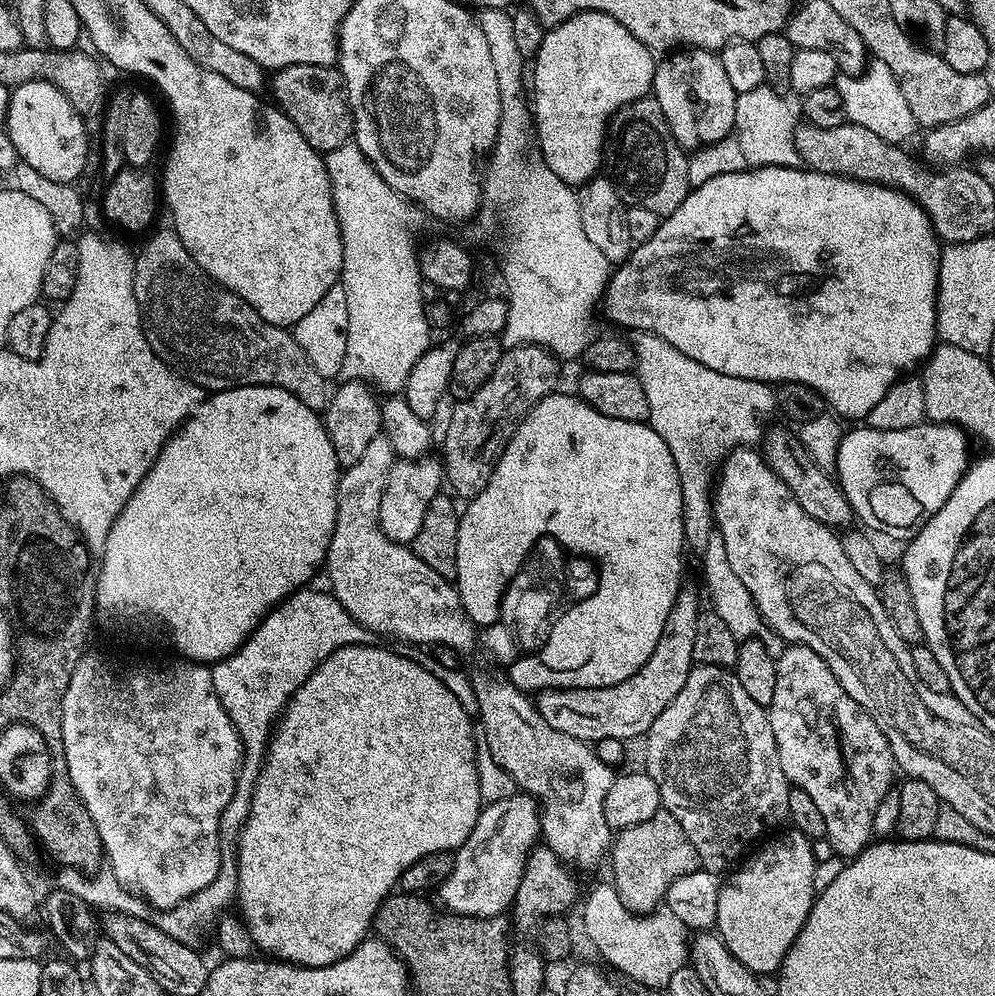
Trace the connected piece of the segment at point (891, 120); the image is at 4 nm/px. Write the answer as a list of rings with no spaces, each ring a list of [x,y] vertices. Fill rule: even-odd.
[[[872,58],[869,59],[868,67],[859,76],[841,75],[835,81],[834,87],[838,94],[842,94],[842,106],[845,117],[851,123],[858,126],[866,126],[878,138],[886,138],[886,142],[903,145],[904,140],[912,136],[912,131],[917,131],[918,125],[910,105],[902,95],[902,86],[898,86],[896,76],[886,66],[886,62]]]

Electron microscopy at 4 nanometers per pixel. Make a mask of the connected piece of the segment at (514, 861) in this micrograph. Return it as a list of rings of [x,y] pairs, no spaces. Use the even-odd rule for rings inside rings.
[[[515,794],[508,800],[485,803],[481,807],[474,830],[470,830],[464,845],[455,849],[450,874],[438,886],[441,900],[439,903],[458,916],[499,916],[507,913],[513,905],[515,895],[518,894],[528,855],[541,839],[540,817],[538,800],[532,795]]]

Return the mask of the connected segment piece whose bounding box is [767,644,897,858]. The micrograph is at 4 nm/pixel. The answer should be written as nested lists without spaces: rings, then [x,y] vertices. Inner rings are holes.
[[[788,644],[781,656],[775,657],[777,677],[775,679],[774,698],[767,706],[768,717],[770,718],[770,730],[774,730],[774,742],[778,746],[778,762],[784,771],[783,779],[787,780],[792,788],[801,788],[811,798],[814,798],[815,805],[822,810],[822,815],[826,820],[826,844],[829,844],[831,851],[841,858],[851,858],[857,856],[863,848],[868,847],[873,839],[872,827],[874,826],[874,812],[878,809],[878,804],[886,798],[889,791],[894,788],[892,782],[892,772],[897,771],[896,759],[892,757],[892,751],[888,745],[888,738],[885,729],[879,728],[872,721],[872,716],[858,702],[854,702],[854,698],[850,698],[850,694],[846,694],[846,690],[842,686],[842,682],[838,682],[838,678],[834,674],[834,670],[830,670],[830,666],[826,666],[826,662],[817,652],[810,650],[810,646],[805,644]]]

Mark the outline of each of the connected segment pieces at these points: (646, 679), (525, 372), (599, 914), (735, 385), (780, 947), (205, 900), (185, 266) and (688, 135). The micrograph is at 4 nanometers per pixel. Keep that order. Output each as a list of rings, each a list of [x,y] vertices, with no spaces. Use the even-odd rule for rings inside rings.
[[[688,586],[681,587],[680,593],[674,598],[674,606],[670,606],[670,618],[666,618],[666,626],[662,626],[662,638],[658,638],[658,646],[654,646],[654,654],[650,654],[650,658],[646,658],[646,662],[637,672],[630,674],[626,682],[618,682],[605,688],[545,688],[534,696],[538,713],[554,729],[585,742],[597,742],[604,738],[631,742],[635,736],[643,737],[654,718],[658,718],[658,714],[662,714],[662,710],[666,710],[670,702],[674,702],[678,690],[686,686],[686,678],[694,666],[694,634],[697,633],[701,611],[699,594]]]
[[[517,344],[501,355],[494,374],[475,394],[451,405],[448,429],[444,432],[442,467],[447,487],[452,487],[461,496],[461,501],[473,500],[486,490],[486,482],[490,482],[524,415],[541,398],[557,391],[560,367],[561,361],[541,344]]]
[[[611,883],[600,884],[588,896],[588,901],[584,904],[584,932],[588,935],[590,943],[596,947],[596,952],[601,956],[599,959],[605,965],[613,964],[618,971],[629,976],[632,980],[640,980],[649,975],[650,968],[647,967],[648,960],[671,960],[682,966],[682,934],[680,932],[685,926],[678,926],[678,919],[667,906],[661,907],[655,912],[647,914],[637,914],[631,912],[624,905],[624,897],[620,896],[618,890]]]
[[[633,331],[630,343],[636,351],[635,375],[640,377],[642,390],[646,390],[646,423],[666,442],[680,475],[681,494],[684,499],[684,543],[689,549],[692,547],[696,554],[702,554],[714,530],[714,468],[712,472],[711,464],[719,465],[733,448],[756,446],[761,443],[766,432],[764,419],[771,412],[777,411],[776,393],[773,385],[768,382],[757,383],[746,378],[734,378],[730,374],[718,374],[718,370],[710,370],[710,366],[702,366],[702,362],[686,358],[682,350],[678,350],[670,342],[662,342],[662,337],[655,336],[652,332]]]
[[[797,830],[790,832],[785,840],[769,839],[767,841],[769,844],[765,848],[757,847],[747,857],[749,860],[736,873],[733,871],[727,877],[729,880],[723,881],[718,894],[718,918],[716,919],[715,931],[730,950],[730,954],[734,954],[734,958],[738,958],[738,962],[742,962],[742,966],[746,966],[751,972],[757,974],[779,973],[780,963],[784,961],[790,946],[798,938],[798,934],[812,909],[812,901],[818,895],[814,886],[814,872],[818,854],[812,849],[813,841]]]
[[[232,862],[221,863],[220,872],[216,875],[216,880],[210,882],[202,890],[198,890],[189,900],[183,900],[176,908],[167,910],[157,910],[152,905],[147,904],[146,901],[141,900],[139,896],[129,892],[127,888],[124,888],[118,882],[118,878],[111,870],[100,870],[91,878],[85,880],[88,880],[85,884],[80,880],[67,882],[66,888],[76,894],[78,898],[84,899],[93,909],[130,913],[134,918],[150,920],[152,923],[157,924],[166,934],[170,934],[170,938],[174,938],[183,944],[196,946],[199,945],[200,935],[208,927],[209,931],[221,913],[227,909],[224,907],[230,902],[233,903],[236,894],[236,865]]]
[[[171,227],[156,232],[135,253],[134,298],[140,307],[140,322],[144,325],[144,338],[150,342],[154,354],[162,358],[173,370],[192,383],[213,393],[236,387],[280,387],[298,398],[299,403],[315,410],[324,410],[330,397],[330,384],[310,362],[305,345],[291,336],[287,327],[266,322],[238,294],[215,284],[190,258],[189,250],[182,246],[182,238]]]
[[[685,47],[665,56],[668,57],[657,63],[656,73],[652,79],[651,95],[656,97],[658,106],[662,106],[662,114],[680,147],[685,150],[695,150],[731,137],[735,126],[737,92],[734,86],[730,86],[730,77],[727,76],[719,55],[707,48]]]

